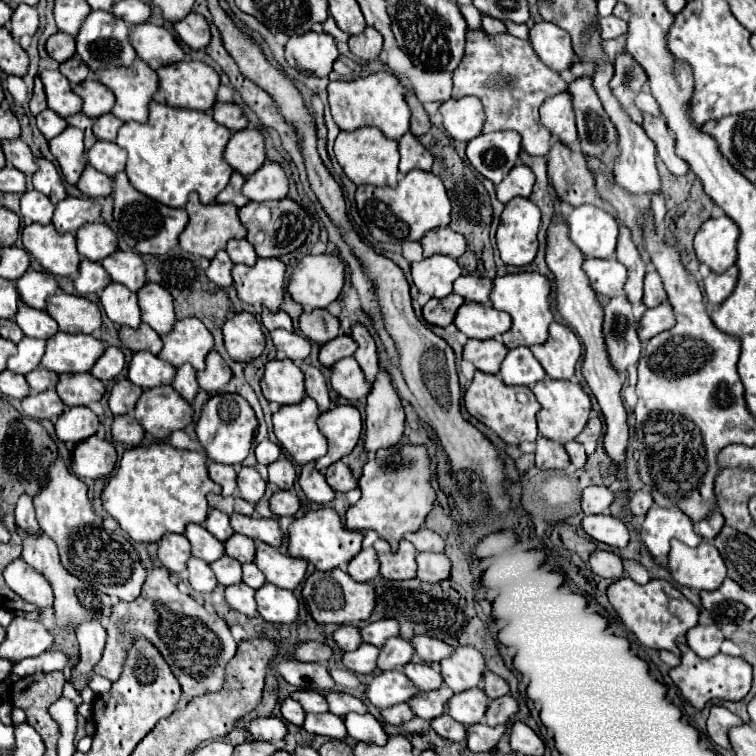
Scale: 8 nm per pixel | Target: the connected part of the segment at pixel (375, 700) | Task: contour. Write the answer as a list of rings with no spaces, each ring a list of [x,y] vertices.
[[[398,670],[380,672],[366,686],[366,698],[380,710],[394,706],[398,702],[408,702],[414,694],[416,694],[416,688],[404,676],[404,672],[398,672]]]

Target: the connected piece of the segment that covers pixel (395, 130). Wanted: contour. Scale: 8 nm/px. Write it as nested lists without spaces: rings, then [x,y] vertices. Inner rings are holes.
[[[374,72],[360,76],[356,80],[330,82],[328,84],[328,104],[332,118],[340,130],[356,130],[362,126],[376,126],[384,136],[400,140],[408,132],[410,108],[404,100],[404,84],[392,72]]]

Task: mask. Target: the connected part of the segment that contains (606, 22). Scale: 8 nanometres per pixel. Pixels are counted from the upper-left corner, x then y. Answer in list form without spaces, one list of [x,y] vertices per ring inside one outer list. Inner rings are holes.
[[[606,16],[598,20],[600,24],[600,36],[602,40],[610,40],[610,38],[618,38],[620,34],[624,34],[628,30],[628,24],[616,16]]]

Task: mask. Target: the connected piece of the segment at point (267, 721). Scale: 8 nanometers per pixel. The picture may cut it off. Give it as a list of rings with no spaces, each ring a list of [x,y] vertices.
[[[254,718],[246,726],[248,732],[252,734],[254,740],[264,740],[264,742],[278,742],[286,736],[286,722],[282,718]]]

